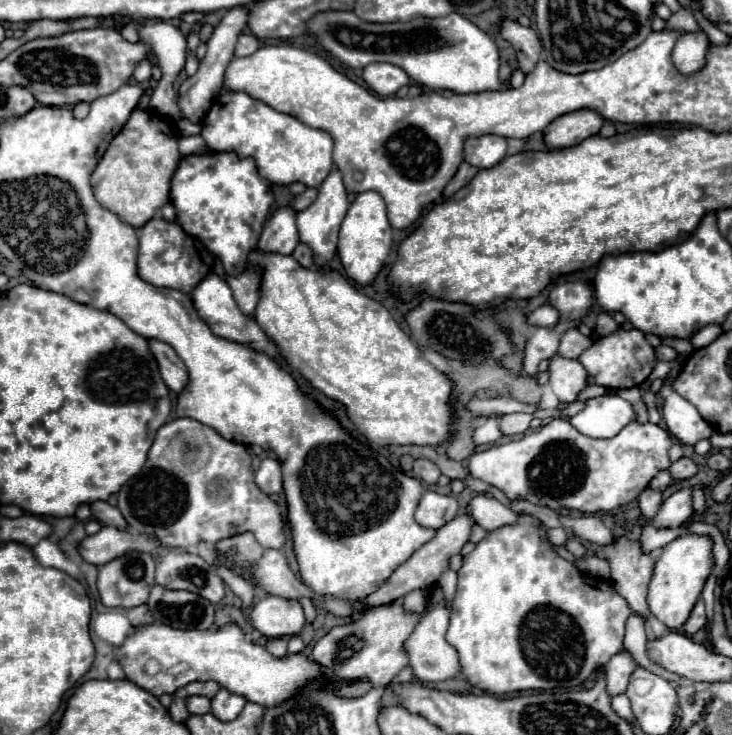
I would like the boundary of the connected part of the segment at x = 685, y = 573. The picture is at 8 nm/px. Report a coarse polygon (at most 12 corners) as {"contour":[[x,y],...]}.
{"contour":[[688,532],[656,558],[650,612],[688,620],[712,572],[712,538]]}

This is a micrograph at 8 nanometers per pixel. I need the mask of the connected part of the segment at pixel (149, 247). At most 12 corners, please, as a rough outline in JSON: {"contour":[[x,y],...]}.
{"contour":[[152,218],[138,230],[138,274],[190,294],[210,272],[194,240]]}

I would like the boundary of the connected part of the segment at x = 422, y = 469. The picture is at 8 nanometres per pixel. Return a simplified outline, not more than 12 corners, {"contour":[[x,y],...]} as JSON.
{"contour":[[416,460],[412,472],[430,486],[440,478],[440,468],[430,460]]}

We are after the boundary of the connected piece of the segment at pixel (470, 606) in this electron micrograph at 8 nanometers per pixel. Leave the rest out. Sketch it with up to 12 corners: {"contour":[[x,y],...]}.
{"contour":[[532,514],[462,558],[446,640],[490,692],[574,688],[632,614]]}

